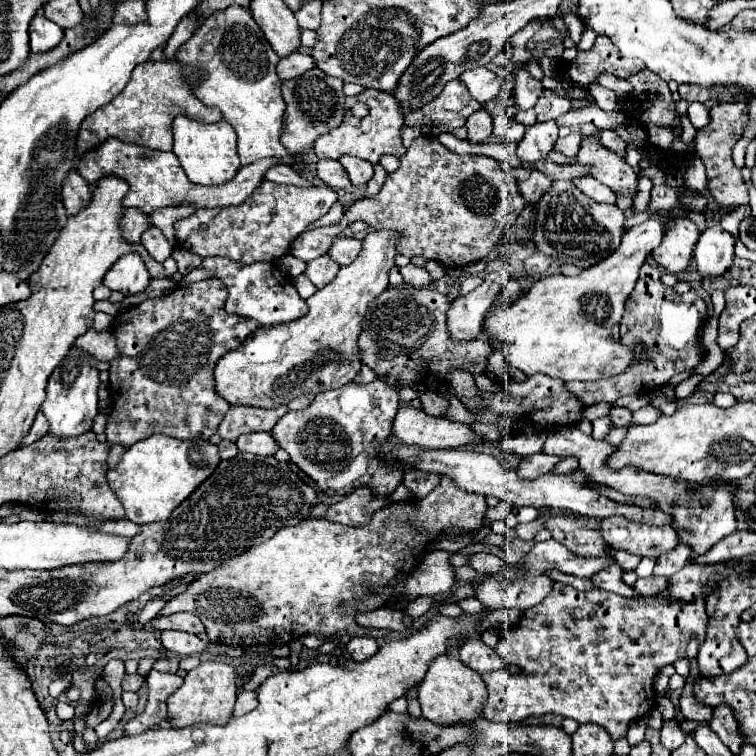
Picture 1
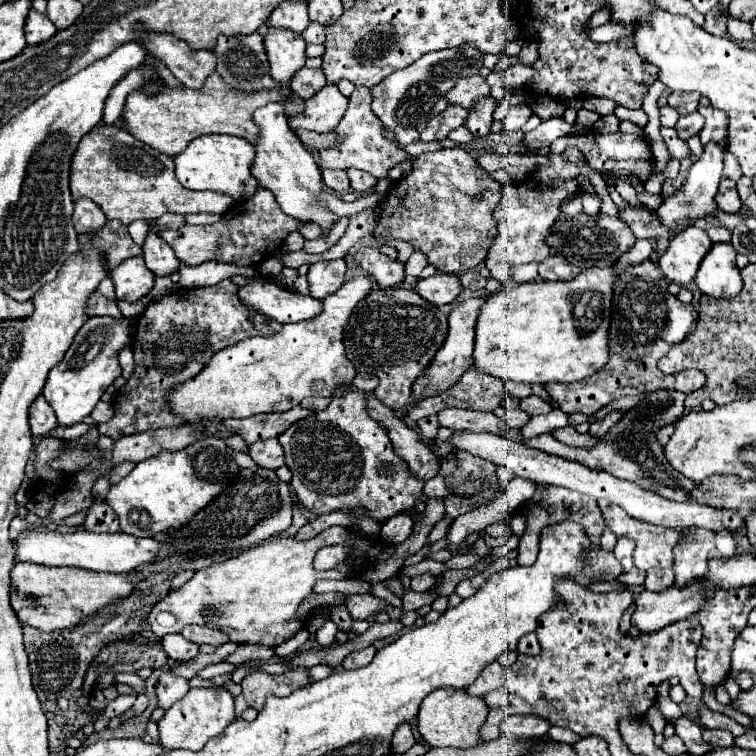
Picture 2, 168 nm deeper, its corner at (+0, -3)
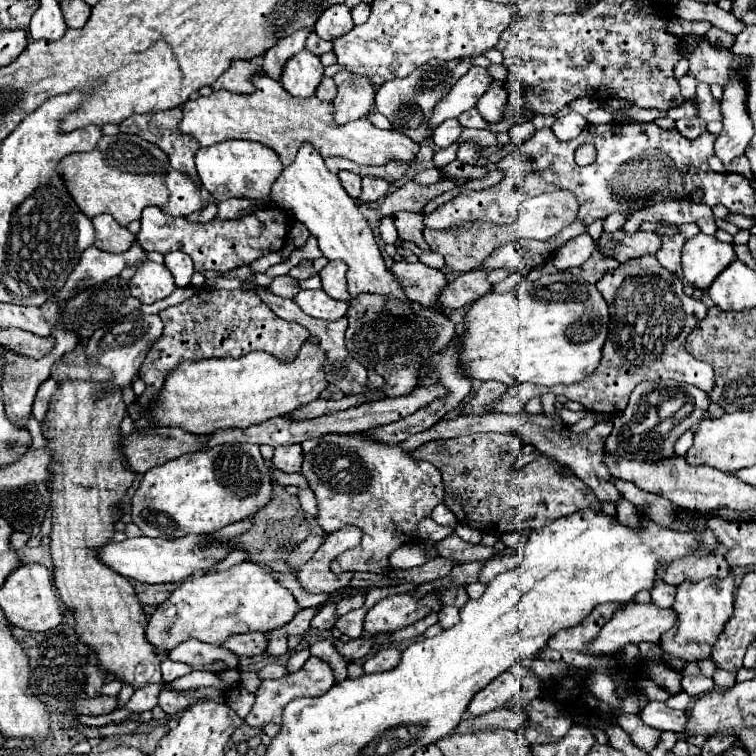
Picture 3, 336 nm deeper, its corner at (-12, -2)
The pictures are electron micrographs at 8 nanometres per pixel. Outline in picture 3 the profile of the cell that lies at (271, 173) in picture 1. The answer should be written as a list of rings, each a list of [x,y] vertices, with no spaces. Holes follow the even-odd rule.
[[[222,141],[212,147],[202,147],[196,153],[196,169],[202,181],[202,187],[210,193],[210,197],[220,203],[232,197],[246,197],[256,201],[266,201],[270,197],[272,181],[280,175],[284,165],[276,157],[276,151],[262,143],[254,141]]]

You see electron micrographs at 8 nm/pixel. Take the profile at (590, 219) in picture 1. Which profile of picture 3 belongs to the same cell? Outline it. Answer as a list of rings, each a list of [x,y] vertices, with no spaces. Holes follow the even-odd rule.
[[[616,231],[612,233],[612,237],[604,233],[598,243],[604,255],[610,255],[620,263],[642,255],[656,255],[656,251],[660,249],[660,237],[656,233],[646,233],[646,231],[636,231],[632,235]]]

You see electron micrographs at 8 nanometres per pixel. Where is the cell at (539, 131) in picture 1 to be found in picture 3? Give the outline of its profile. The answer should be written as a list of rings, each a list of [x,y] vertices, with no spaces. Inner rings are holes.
[[[568,111],[566,115],[562,115],[562,117],[558,117],[558,119],[554,121],[552,131],[554,131],[554,135],[556,135],[558,139],[570,141],[570,139],[578,137],[586,125],[588,125],[588,121],[586,121],[582,115],[578,115],[578,113],[574,113],[574,111]]]

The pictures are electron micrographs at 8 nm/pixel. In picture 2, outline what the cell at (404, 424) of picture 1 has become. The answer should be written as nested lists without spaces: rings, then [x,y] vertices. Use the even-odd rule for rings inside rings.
[[[456,430],[456,432],[452,432],[448,442],[452,444],[454,450],[472,452],[474,456],[490,460],[496,466],[502,464],[502,466],[510,468],[516,476],[530,478],[530,480],[534,480],[538,484],[562,486],[562,488],[586,494],[586,496],[590,496],[594,500],[604,498],[604,500],[616,502],[620,508],[626,510],[628,516],[632,516],[636,520],[644,520],[648,524],[668,526],[668,528],[676,528],[676,530],[684,530],[688,526],[702,526],[702,528],[710,528],[710,530],[720,530],[720,528],[736,530],[736,528],[742,526],[742,518],[736,512],[730,512],[730,510],[722,510],[720,512],[720,510],[712,510],[712,506],[696,506],[696,502],[678,504],[678,502],[662,498],[656,492],[644,490],[644,488],[640,488],[640,486],[636,486],[636,484],[632,484],[628,480],[618,480],[618,478],[614,478],[612,474],[608,474],[604,470],[588,470],[588,466],[584,466],[580,462],[572,462],[572,460],[560,458],[560,456],[554,456],[554,454],[548,454],[548,452],[542,452],[542,450],[528,448],[524,444],[518,444],[518,442],[514,442],[510,438],[504,438],[504,436],[498,436],[498,434]]]

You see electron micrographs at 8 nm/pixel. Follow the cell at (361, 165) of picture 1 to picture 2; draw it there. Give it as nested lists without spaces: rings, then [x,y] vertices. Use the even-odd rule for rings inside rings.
[[[348,170],[348,178],[350,178],[350,186],[358,192],[364,192],[364,190],[370,190],[376,186],[376,178],[372,178],[372,174],[368,172],[362,172],[362,170]]]

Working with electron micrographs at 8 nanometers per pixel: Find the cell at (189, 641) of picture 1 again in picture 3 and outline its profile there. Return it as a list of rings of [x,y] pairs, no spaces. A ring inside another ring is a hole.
[[[184,641],[180,643],[176,649],[172,649],[168,653],[168,657],[172,661],[180,661],[180,663],[186,663],[186,665],[210,665],[210,663],[216,663],[216,661],[224,661],[228,667],[236,667],[240,663],[240,657],[224,647],[216,647],[216,645],[208,645],[208,643],[202,643],[202,641]]]

